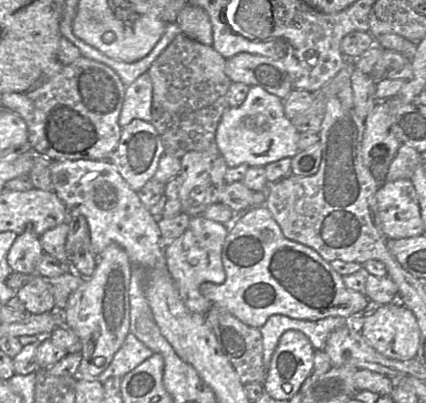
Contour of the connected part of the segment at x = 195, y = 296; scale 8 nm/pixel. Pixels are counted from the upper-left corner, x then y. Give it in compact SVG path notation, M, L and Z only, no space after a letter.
M203 215L192 216L185 232L177 239L166 242L164 246L168 272L176 284L182 302L193 313L206 315L212 306L212 303L201 294L200 285L203 282L222 284L226 279L222 248L229 227L207 219Z

